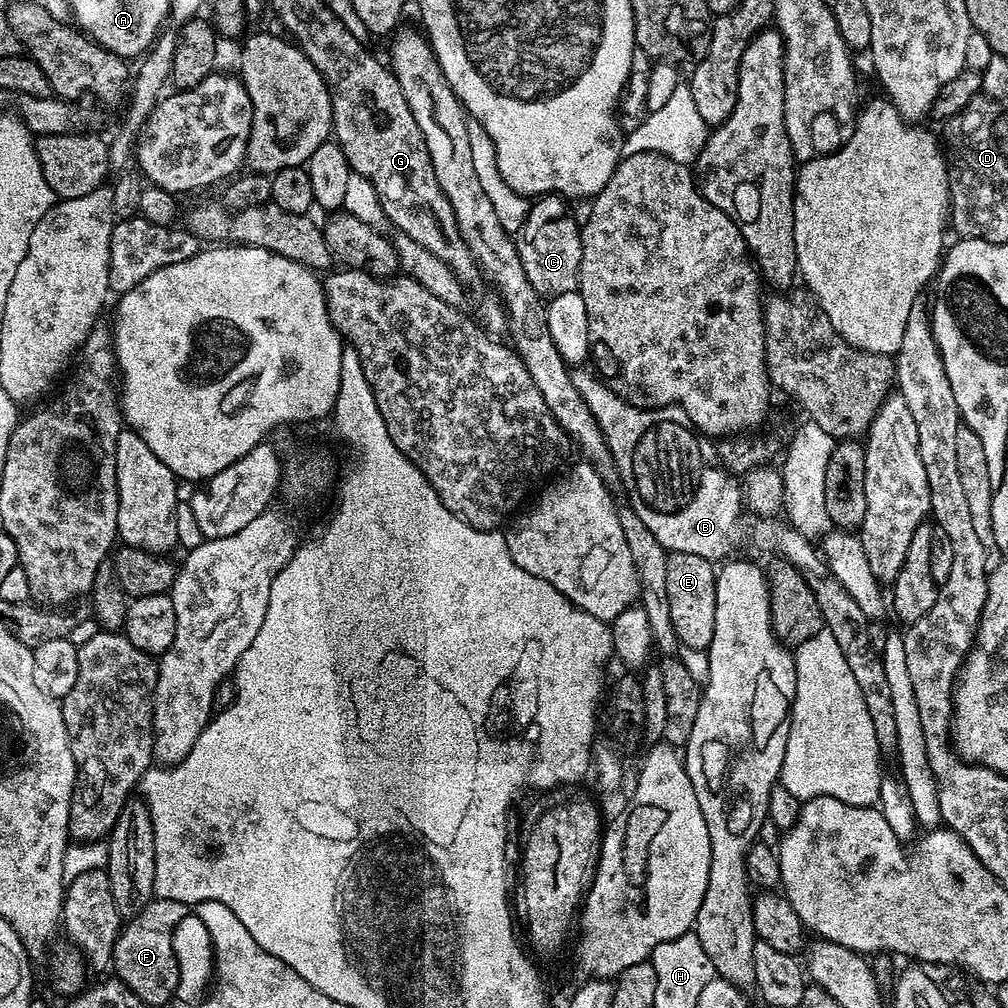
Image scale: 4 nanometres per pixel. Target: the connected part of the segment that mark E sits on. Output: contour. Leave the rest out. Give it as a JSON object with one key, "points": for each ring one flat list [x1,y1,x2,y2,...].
{"points":[[673,552,666,562,666,593,669,598,670,620,681,645,692,652,707,653,714,638,716,574,713,561,698,558,698,554]]}

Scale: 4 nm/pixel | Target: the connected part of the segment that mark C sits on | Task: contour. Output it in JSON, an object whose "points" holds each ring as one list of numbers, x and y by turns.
{"points":[[544,194,529,207,528,217,515,237,516,249,522,258,522,270,530,278,530,286,542,298,551,298,577,290,582,262,581,225,568,213,565,197]]}

